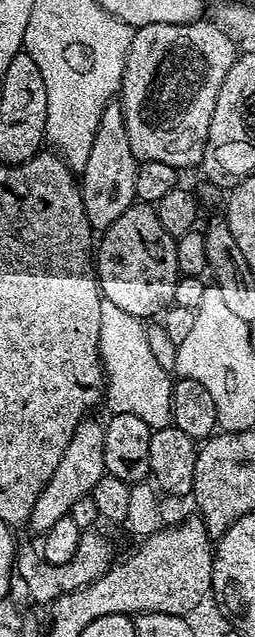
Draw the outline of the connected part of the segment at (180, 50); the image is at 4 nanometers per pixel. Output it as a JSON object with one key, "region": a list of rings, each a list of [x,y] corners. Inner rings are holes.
{"region":[[[201,18],[192,24],[151,24],[133,31],[130,50],[126,54],[126,62],[124,63],[118,103],[126,122],[126,138],[130,140],[130,150],[135,154],[137,161],[166,162],[166,166],[174,166],[178,170],[192,168],[195,164],[196,167],[203,165],[204,151],[208,145],[208,135],[210,134],[210,118],[214,118],[214,106],[218,102],[218,90],[222,90],[222,82],[226,78],[230,66],[238,59],[235,42],[219,28],[221,27],[219,23],[213,23],[211,24],[208,18]]]}

